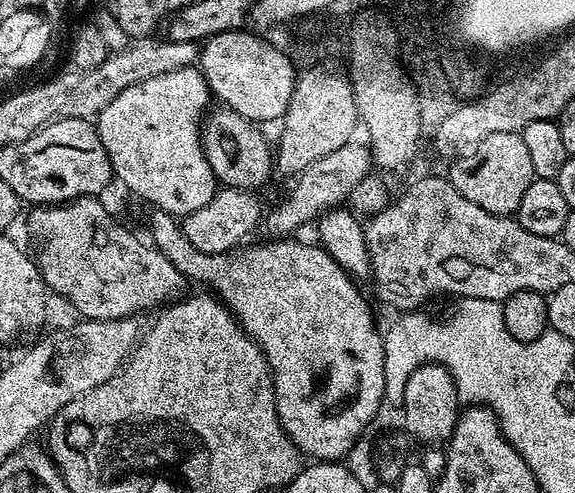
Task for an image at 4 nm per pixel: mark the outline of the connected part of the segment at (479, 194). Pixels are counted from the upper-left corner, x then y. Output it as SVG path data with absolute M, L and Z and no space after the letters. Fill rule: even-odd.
M519 133L488 135L469 153L457 157L451 166L452 186L458 188L466 200L474 200L478 208L486 208L486 212L501 216L515 215L518 204L522 204L522 195L536 177L534 164L530 164L530 151Z

